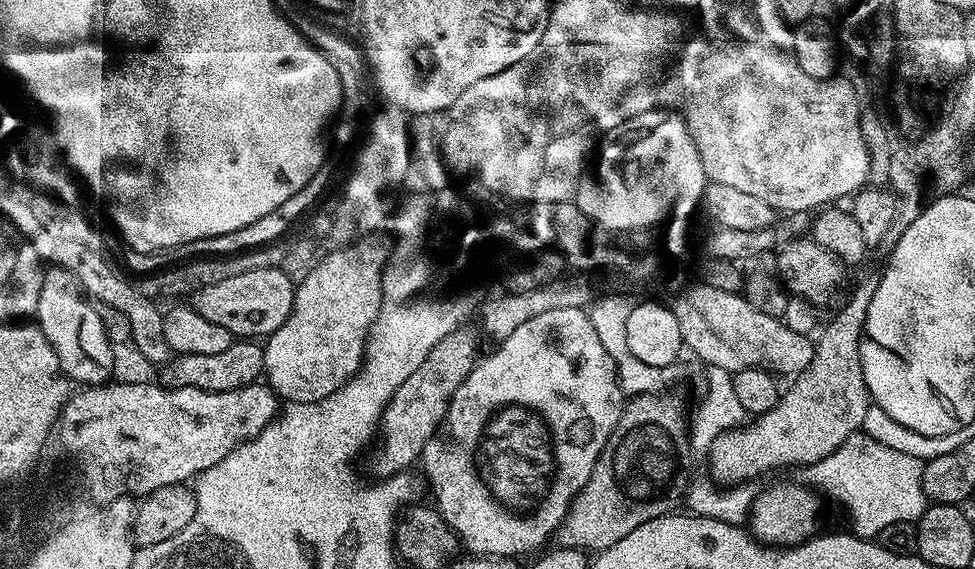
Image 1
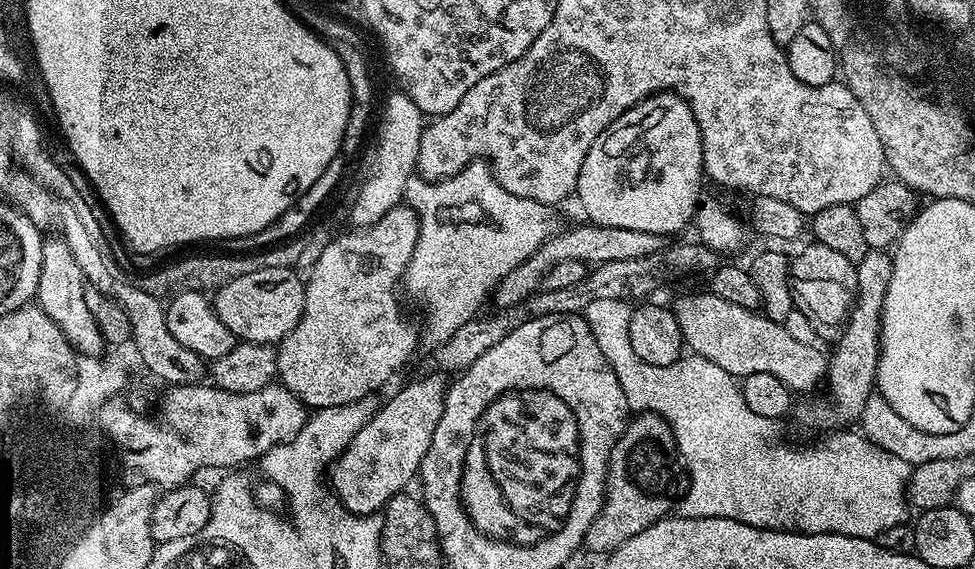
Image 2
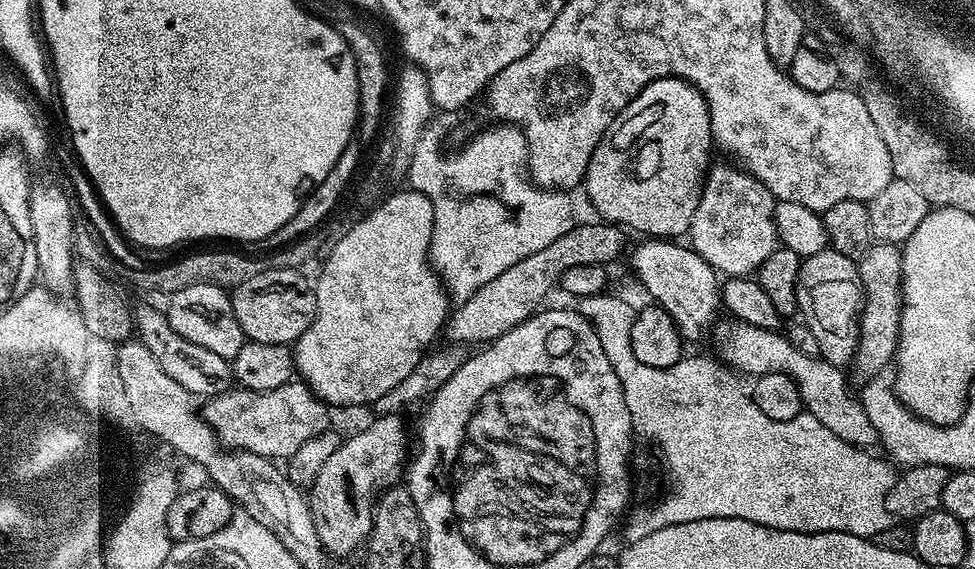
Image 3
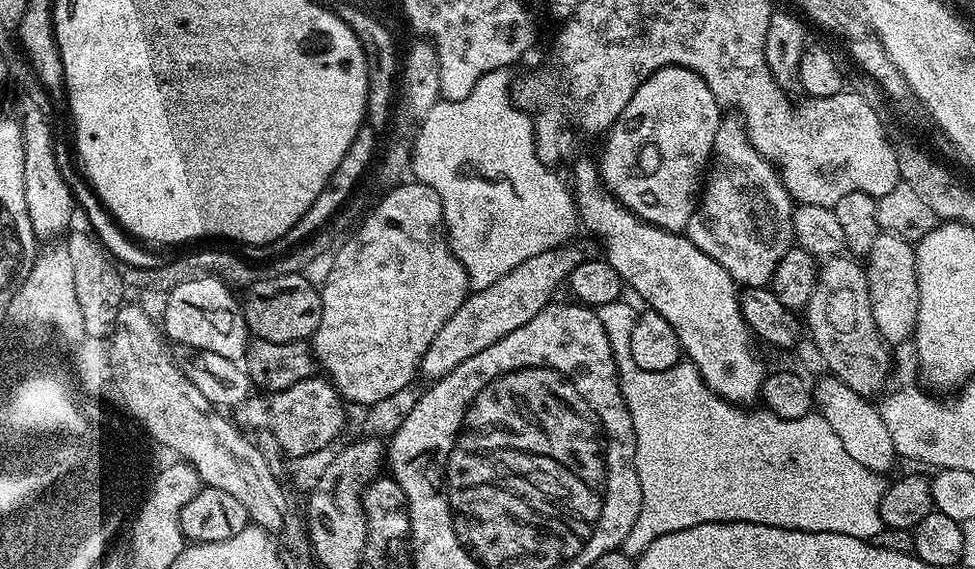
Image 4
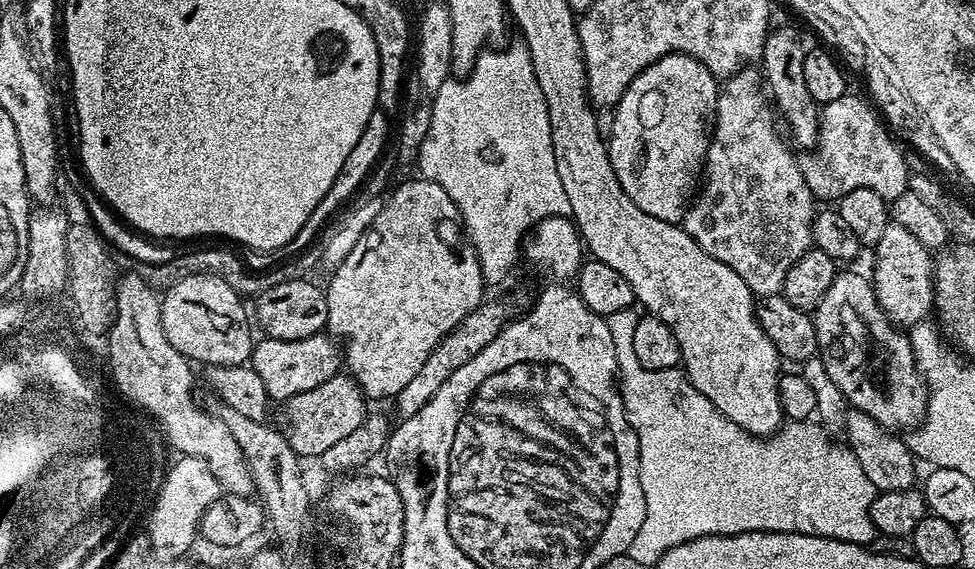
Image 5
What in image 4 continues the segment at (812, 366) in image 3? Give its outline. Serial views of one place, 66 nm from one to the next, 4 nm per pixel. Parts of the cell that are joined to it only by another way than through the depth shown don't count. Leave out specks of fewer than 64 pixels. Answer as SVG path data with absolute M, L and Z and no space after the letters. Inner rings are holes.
M824 374L814 384L814 408L826 422L830 422L834 434L842 441L846 454L866 466L866 470L877 474L888 474L888 471L898 463L894 450L894 442L886 431L886 422L882 422L879 407L869 397L858 394L846 386L837 376Z

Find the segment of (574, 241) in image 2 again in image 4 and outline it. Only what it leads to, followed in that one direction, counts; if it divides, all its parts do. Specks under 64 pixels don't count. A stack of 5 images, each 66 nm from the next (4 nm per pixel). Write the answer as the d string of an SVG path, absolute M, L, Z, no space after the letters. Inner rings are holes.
M569 242L542 254L534 254L534 258L526 258L526 262L514 266L510 274L502 274L494 286L475 289L465 298L462 306L446 318L446 326L434 334L434 342L430 342L426 354L420 359L419 375L425 376L428 382L449 376L459 364L474 358L474 354L482 354L486 346L494 346L494 342L506 338L506 334L514 334L518 326L526 326L534 314L548 307L555 297L552 295L556 287L563 285L584 259L586 252L576 242Z

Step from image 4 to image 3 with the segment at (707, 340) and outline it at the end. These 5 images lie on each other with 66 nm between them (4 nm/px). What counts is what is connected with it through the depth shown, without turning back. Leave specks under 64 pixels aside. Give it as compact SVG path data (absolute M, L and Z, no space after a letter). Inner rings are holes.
M644 238L632 252L632 268L640 284L653 296L655 303L674 318L685 341L700 340L711 333L722 308L718 273L693 248L668 238Z

